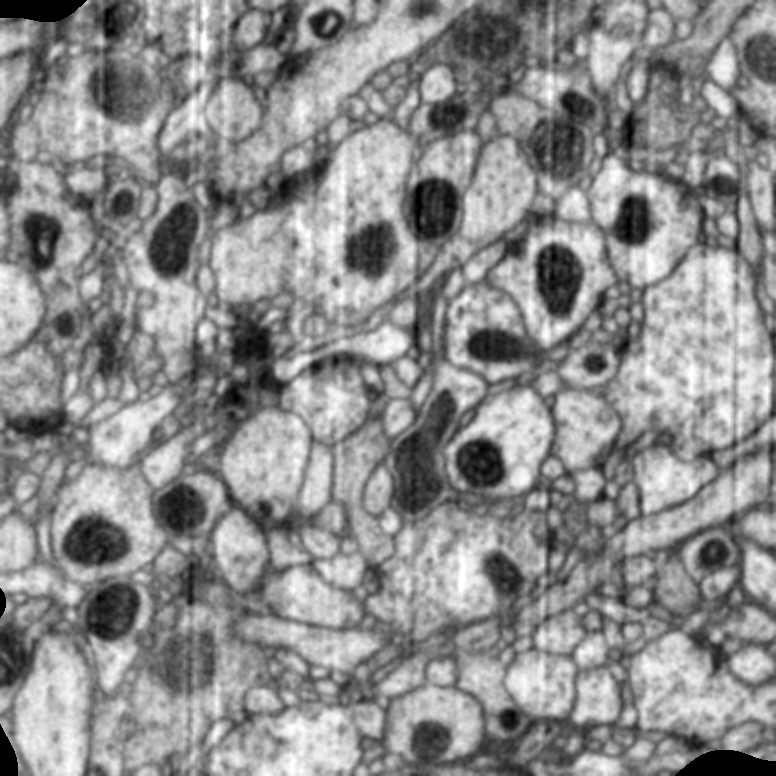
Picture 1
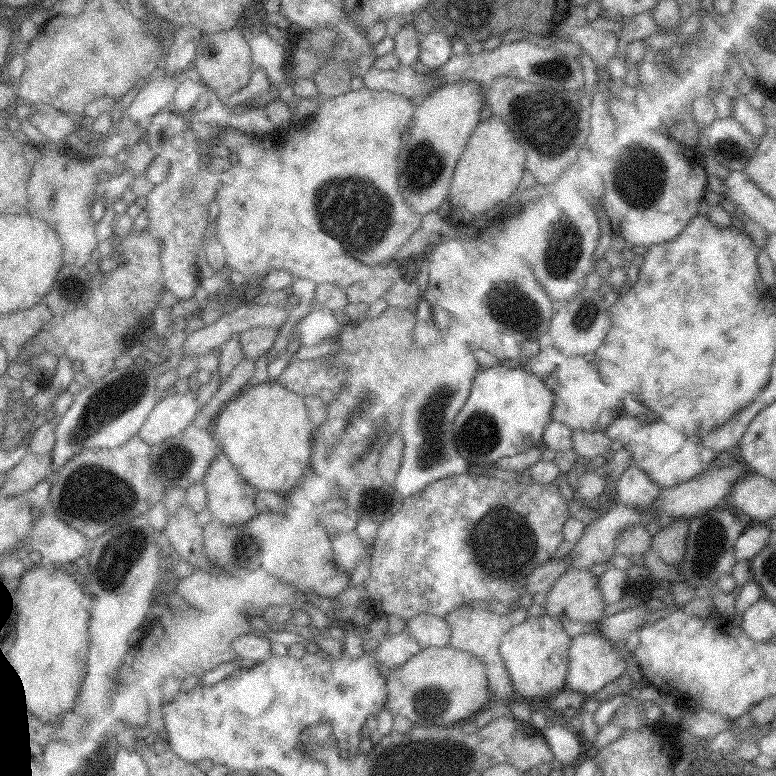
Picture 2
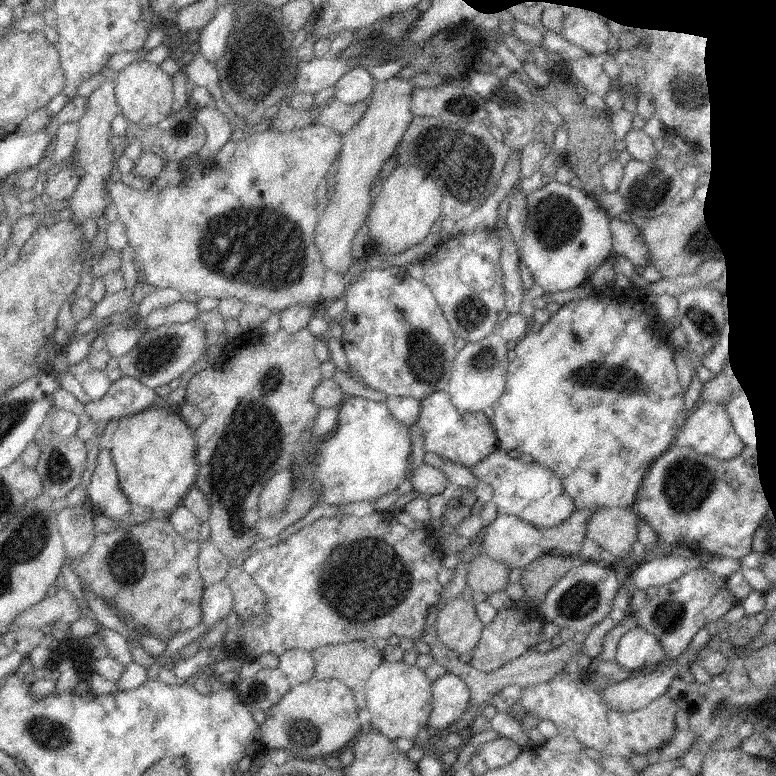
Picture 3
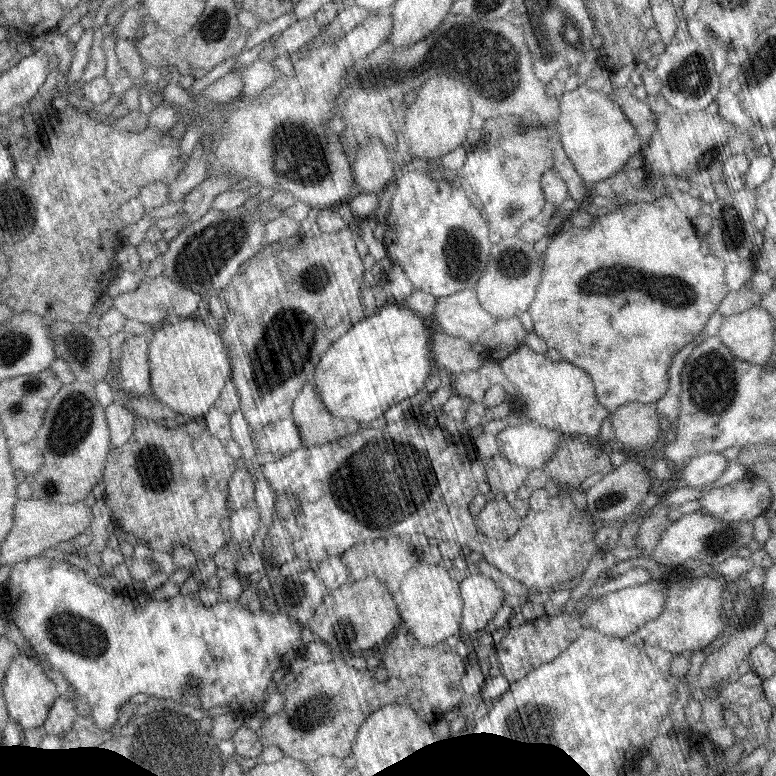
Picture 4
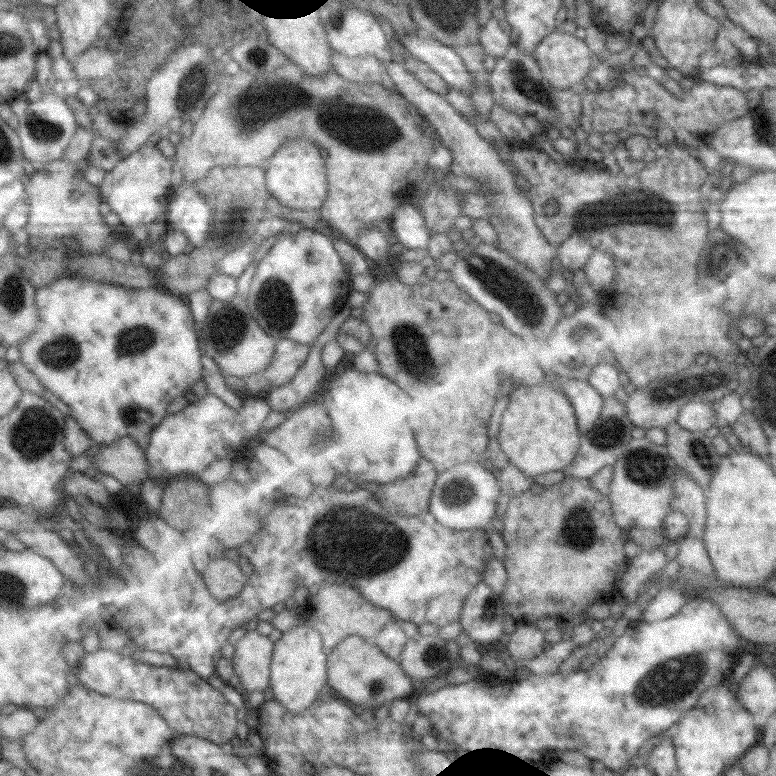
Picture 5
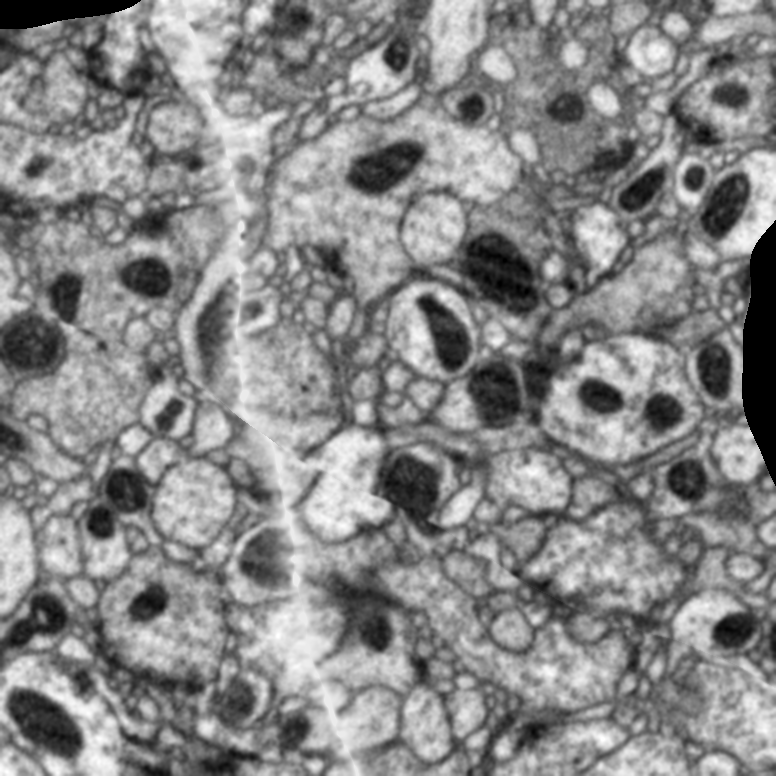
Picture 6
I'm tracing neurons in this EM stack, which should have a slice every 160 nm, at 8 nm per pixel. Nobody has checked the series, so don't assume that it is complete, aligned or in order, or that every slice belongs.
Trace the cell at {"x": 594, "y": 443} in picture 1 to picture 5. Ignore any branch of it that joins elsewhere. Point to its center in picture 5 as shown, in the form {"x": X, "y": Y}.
{"x": 290, "y": 356}

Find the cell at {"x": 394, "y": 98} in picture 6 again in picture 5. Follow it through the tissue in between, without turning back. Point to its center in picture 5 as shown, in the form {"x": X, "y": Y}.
{"x": 368, "y": 69}

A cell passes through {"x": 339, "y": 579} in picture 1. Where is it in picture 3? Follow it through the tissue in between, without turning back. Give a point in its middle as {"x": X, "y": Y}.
{"x": 217, "y": 602}

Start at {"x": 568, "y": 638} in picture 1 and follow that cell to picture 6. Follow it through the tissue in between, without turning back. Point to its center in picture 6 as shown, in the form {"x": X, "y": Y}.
{"x": 510, "y": 630}

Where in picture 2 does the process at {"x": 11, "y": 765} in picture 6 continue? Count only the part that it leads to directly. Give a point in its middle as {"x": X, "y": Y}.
{"x": 130, "y": 774}

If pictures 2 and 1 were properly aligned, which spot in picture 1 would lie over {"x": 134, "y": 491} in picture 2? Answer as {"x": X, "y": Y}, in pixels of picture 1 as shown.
{"x": 138, "y": 529}

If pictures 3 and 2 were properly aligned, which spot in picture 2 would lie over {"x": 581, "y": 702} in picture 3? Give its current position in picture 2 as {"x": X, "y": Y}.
{"x": 713, "y": 658}

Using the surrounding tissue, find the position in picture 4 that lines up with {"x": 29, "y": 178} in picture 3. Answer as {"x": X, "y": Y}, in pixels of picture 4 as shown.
{"x": 60, "y": 83}

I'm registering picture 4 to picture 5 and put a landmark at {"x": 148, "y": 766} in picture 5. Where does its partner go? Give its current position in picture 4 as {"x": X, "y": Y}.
{"x": 579, "y": 704}

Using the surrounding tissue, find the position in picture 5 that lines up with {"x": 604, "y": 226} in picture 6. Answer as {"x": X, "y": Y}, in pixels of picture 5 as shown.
{"x": 124, "y": 176}

